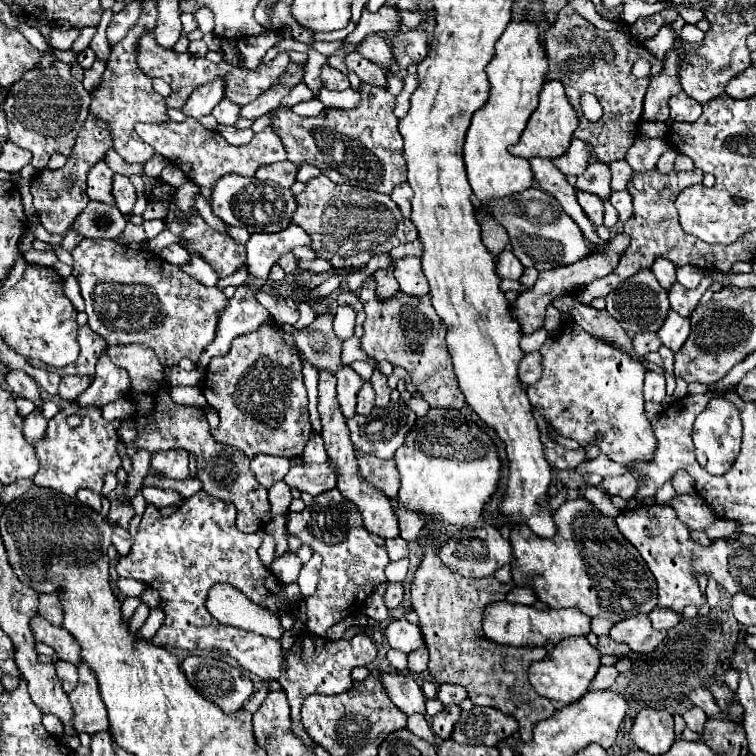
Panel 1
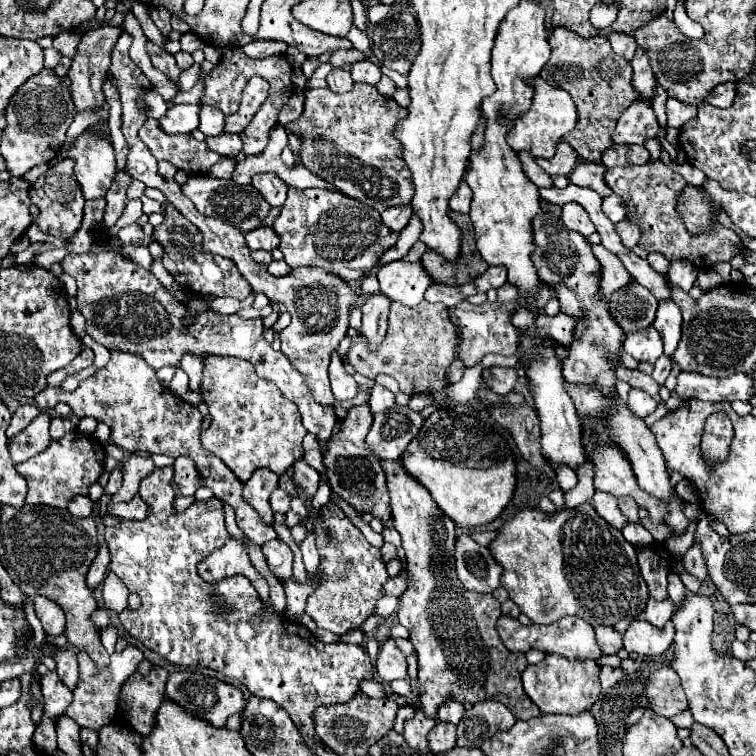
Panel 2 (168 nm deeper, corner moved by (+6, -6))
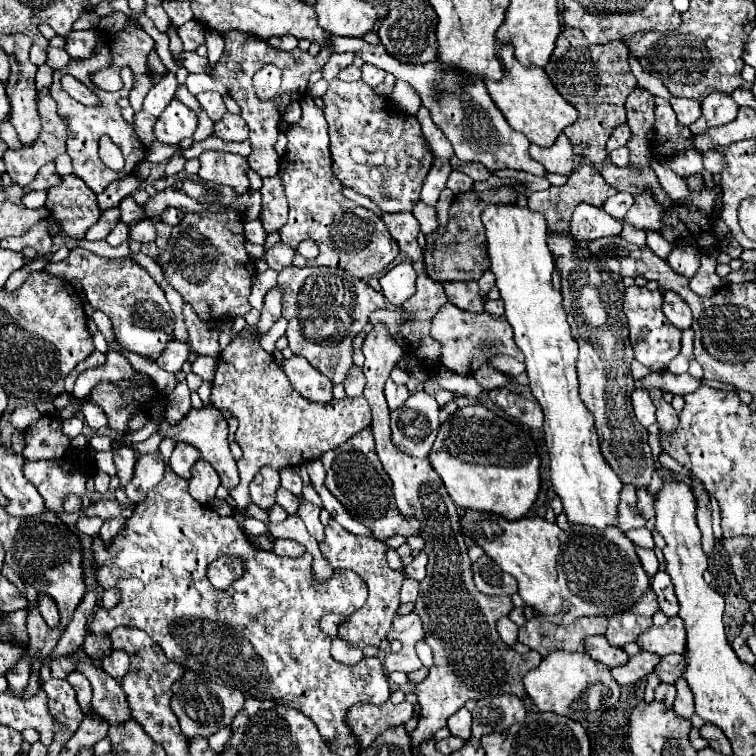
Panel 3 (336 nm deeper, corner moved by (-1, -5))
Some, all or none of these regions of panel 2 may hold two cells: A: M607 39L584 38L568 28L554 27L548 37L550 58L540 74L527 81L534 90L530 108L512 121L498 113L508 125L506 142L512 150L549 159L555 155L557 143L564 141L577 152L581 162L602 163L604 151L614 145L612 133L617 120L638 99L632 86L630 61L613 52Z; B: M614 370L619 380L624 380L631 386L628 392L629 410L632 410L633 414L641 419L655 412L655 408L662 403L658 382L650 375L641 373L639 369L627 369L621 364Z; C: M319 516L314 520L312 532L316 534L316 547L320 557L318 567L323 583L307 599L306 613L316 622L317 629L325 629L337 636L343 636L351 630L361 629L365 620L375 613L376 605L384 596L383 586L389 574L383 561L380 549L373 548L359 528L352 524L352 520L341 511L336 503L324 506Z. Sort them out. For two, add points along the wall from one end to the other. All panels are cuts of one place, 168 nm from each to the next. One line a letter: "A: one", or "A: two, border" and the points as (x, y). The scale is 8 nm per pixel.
A: two, border (537, 75), (549, 84), (563, 89), (574, 104), (576, 123), (562, 140)
B: two, border (631, 388), (642, 389), (656, 401), (657, 405)
C: one

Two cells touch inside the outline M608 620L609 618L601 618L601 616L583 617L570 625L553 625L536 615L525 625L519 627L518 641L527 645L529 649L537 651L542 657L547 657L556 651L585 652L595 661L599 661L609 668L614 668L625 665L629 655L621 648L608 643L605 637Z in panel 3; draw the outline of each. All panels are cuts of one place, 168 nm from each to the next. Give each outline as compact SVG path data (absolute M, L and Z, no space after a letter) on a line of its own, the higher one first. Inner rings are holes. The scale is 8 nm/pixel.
M539 615L519 627L518 641L547 657L556 651L585 652L583 641L591 635L605 636L609 618L583 617L570 625L553 625Z
M591 635L585 637L583 641L585 653L590 655L595 661L599 661L609 668L625 665L628 661L629 655L621 648L614 647L608 643L605 636Z

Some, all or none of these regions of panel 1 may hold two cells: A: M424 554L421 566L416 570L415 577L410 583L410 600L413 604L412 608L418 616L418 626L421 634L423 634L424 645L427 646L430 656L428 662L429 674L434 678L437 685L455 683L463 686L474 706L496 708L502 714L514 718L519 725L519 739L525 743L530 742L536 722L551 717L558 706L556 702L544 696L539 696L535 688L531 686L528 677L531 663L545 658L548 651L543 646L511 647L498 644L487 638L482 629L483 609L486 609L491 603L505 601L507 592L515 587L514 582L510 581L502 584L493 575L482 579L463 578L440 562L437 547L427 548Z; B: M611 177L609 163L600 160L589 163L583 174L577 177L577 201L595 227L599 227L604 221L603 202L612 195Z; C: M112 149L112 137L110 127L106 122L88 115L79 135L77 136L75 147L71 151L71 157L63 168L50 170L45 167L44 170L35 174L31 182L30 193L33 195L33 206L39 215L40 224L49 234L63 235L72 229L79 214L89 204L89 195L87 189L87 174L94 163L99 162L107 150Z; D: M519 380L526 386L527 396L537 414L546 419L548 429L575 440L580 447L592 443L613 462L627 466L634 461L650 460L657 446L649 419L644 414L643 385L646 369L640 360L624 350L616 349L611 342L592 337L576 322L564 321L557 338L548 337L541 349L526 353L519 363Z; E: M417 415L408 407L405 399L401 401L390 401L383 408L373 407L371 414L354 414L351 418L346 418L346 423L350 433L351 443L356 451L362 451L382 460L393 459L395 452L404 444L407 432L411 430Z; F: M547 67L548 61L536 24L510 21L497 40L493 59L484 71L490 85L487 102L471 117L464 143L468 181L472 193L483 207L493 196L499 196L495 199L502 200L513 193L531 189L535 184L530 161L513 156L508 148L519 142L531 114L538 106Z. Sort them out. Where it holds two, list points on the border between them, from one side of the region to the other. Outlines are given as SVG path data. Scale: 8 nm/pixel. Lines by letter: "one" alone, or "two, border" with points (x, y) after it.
A: one
B: two, border (576, 189), (593, 192), (603, 201)
C: one
D: two, border (538, 350), (542, 357), (542, 374), (537, 381), (526, 386)
E: one
F: one

